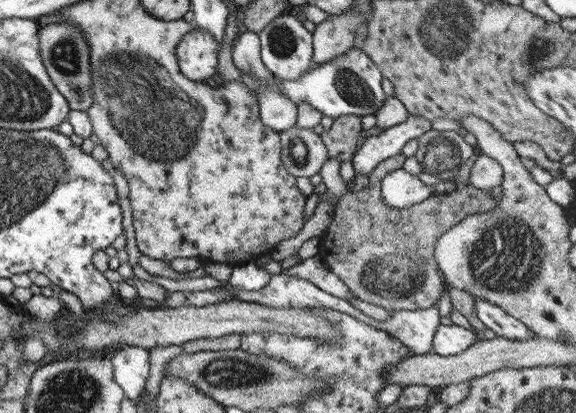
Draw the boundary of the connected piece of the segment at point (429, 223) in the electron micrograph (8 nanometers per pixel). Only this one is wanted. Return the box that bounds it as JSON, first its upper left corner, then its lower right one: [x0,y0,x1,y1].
[318,152,499,311]

